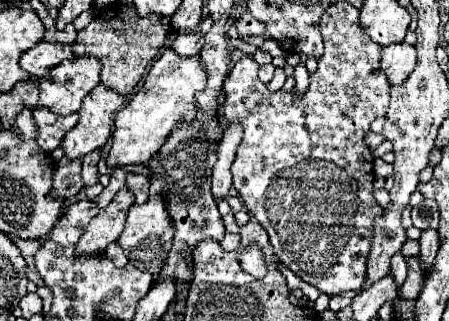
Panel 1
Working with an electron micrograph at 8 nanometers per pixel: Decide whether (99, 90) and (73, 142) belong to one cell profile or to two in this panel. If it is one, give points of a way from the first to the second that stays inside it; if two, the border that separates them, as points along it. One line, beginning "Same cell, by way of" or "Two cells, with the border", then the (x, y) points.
Same cell, by way of (90, 128), (70, 139)

